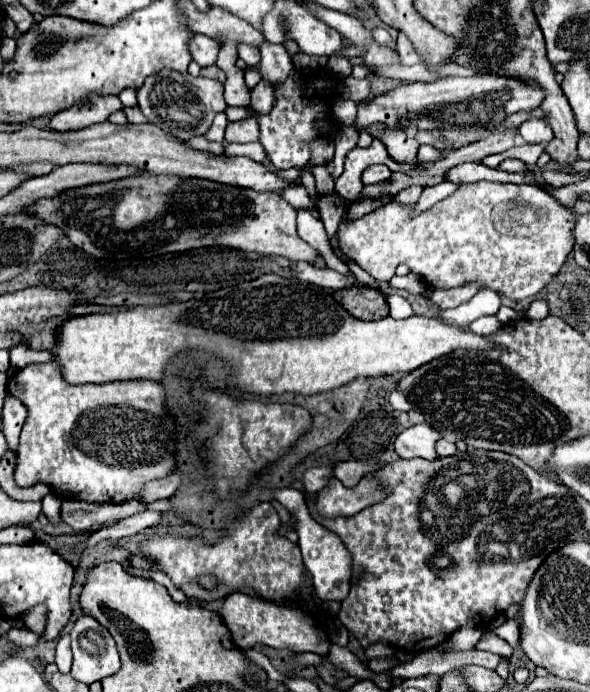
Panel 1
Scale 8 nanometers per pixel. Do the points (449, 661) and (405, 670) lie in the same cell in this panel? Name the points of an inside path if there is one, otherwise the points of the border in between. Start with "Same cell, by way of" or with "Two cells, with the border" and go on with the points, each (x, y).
Same cell, by way of (427, 666)

